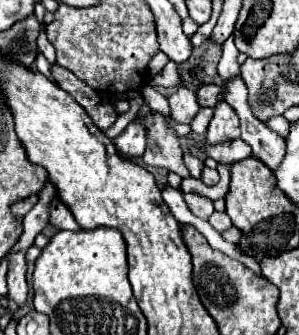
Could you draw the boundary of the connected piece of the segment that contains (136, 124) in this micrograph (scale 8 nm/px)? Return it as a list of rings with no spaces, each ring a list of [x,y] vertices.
[[[133,120],[121,132],[121,136],[117,136],[113,142],[115,142],[115,146],[119,148],[119,152],[123,156],[127,156],[127,158],[141,156],[145,152],[145,146],[147,146],[147,128],[145,128],[143,122]]]

